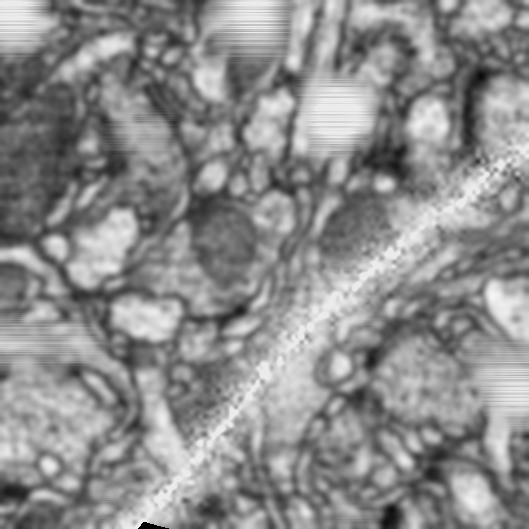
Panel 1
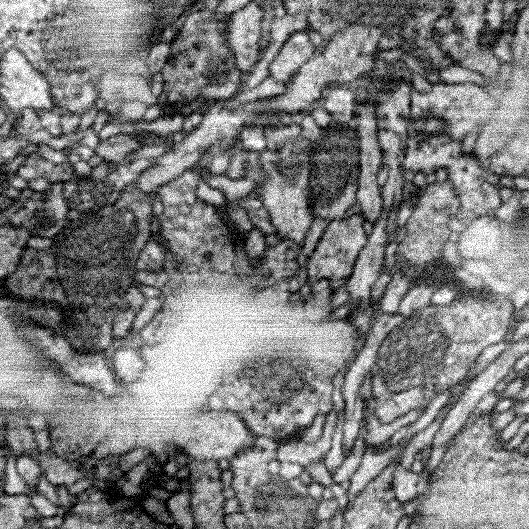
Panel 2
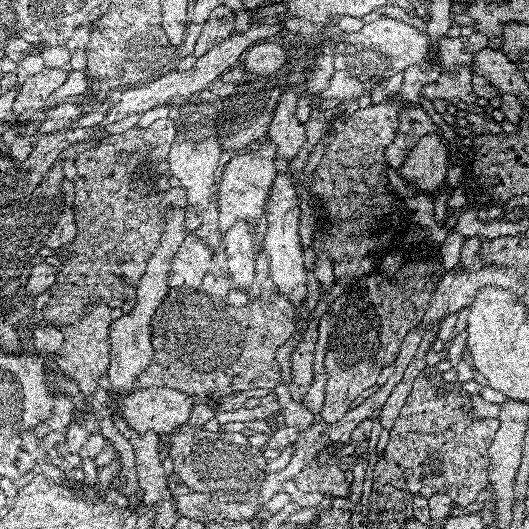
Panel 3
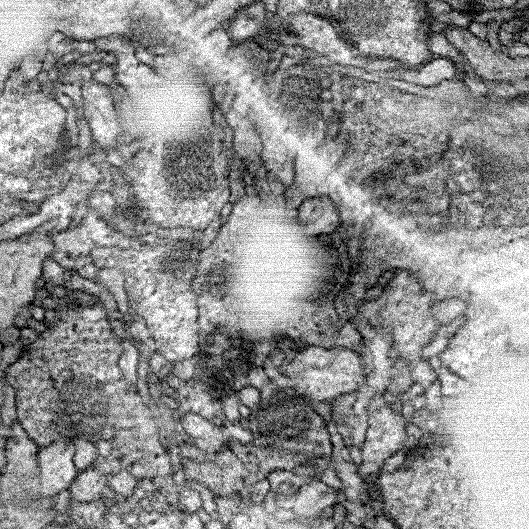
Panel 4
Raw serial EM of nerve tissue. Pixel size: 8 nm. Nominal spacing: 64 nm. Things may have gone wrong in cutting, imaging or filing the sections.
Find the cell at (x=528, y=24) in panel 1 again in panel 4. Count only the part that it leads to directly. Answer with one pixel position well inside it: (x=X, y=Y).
(x=60, y=46)

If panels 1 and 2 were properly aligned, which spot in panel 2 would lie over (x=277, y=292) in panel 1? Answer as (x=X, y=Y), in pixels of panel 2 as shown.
(x=330, y=426)

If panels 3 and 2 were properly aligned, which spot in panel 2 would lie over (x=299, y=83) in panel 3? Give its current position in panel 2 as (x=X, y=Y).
(x=378, y=145)

